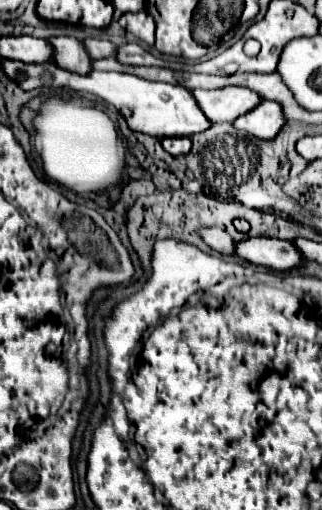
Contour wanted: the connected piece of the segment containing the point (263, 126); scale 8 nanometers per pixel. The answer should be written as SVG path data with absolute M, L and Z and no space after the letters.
M263 100L259 106L255 106L251 112L243 114L233 122L237 130L243 130L255 138L261 140L273 140L281 128L285 126L285 114L281 114L279 102Z

